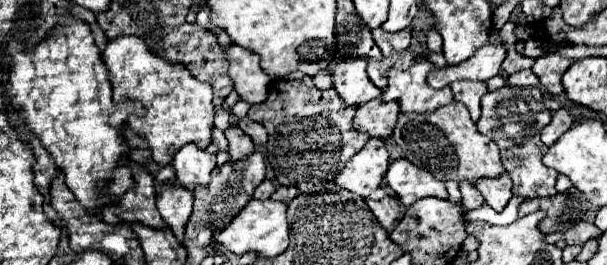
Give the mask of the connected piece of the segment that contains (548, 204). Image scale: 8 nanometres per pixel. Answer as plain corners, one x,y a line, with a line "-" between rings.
569,188
567,192
557,192
555,196
545,198
529,198
519,206
519,216
525,216
535,210
545,210
547,216
539,222
541,232
565,232
575,222
583,220
589,210
589,200
577,188

